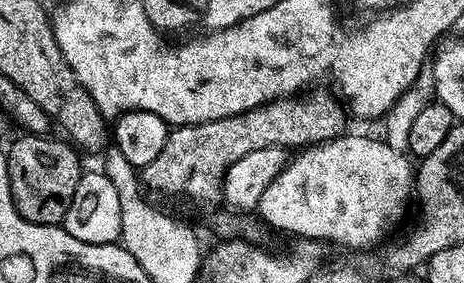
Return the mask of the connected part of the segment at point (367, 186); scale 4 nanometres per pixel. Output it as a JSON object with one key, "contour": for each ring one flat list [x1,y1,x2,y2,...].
{"contour":[[346,133,337,136,335,139,329,140,327,143,318,143,310,145,300,152,301,155,292,160,285,171,271,181,269,188,261,194,261,202,259,204,259,215,262,215,271,226,277,231,290,231,291,234,297,235,302,240,324,241,330,239,333,243,342,243,345,247,373,247,389,230,393,227,393,222,401,215,401,203,405,203,408,199,412,200,415,195,415,167,411,162,410,156,404,151,396,151,391,149,391,145,385,142,384,138,368,139,365,135,352,135]]}

